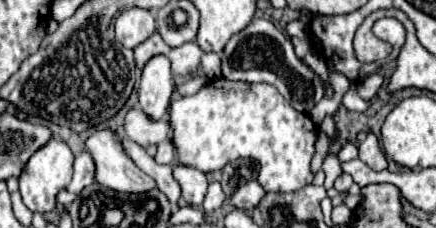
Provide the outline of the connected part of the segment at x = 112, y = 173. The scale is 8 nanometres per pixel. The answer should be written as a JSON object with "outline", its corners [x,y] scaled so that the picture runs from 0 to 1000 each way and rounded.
{"outline":[[[227,570],[200,614],[200,658],[218,702],[218,789],[232,816],[282,851],[328,851],[360,825],[356,789],[291,702],[273,588],[255,570]]]}

